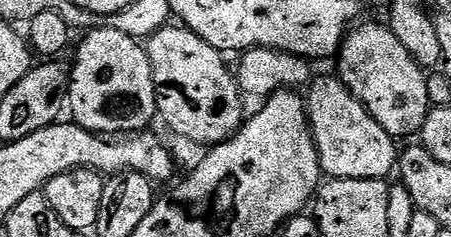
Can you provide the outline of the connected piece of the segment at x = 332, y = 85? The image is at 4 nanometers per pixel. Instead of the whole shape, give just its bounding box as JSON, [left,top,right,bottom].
[307,73,399,180]

